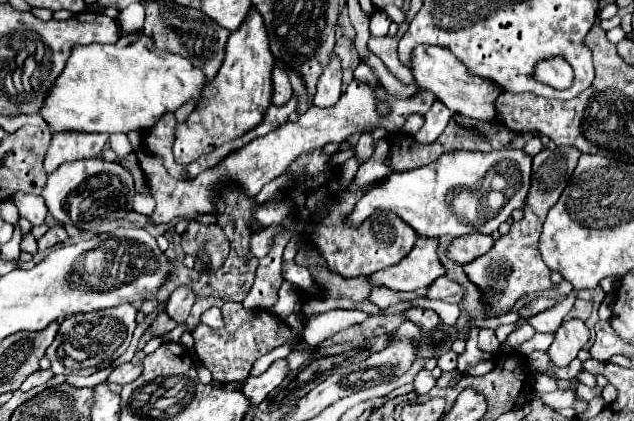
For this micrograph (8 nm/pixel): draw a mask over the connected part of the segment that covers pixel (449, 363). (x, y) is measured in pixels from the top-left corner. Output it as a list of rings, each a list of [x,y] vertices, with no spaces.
[[[449,350],[447,354],[443,354],[439,360],[437,360],[437,364],[439,364],[439,368],[443,370],[443,372],[451,372],[451,370],[457,370],[457,358],[459,358],[459,354],[455,354],[453,350]]]

